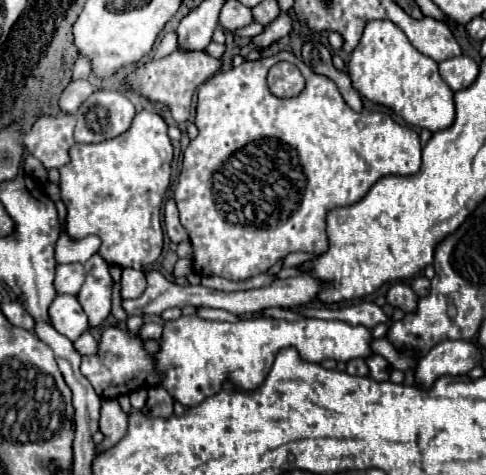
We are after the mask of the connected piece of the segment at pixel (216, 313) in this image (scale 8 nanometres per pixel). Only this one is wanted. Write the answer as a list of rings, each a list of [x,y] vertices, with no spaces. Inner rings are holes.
[[[199,308],[197,316],[205,320],[223,320],[223,322],[237,322],[239,318],[235,314],[229,314],[225,310],[213,310],[213,308]]]

